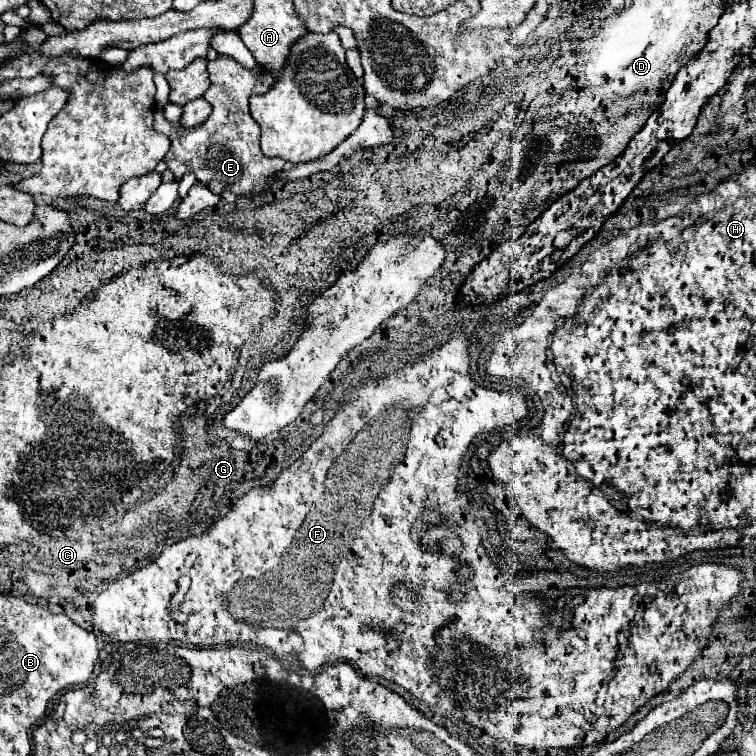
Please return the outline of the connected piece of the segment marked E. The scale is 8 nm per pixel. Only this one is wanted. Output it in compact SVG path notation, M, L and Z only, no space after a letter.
M218 57L216 61L208 61L208 71L212 85L204 93L204 97L208 103L214 105L214 111L204 121L204 125L184 129L176 127L176 123L166 121L162 109L154 113L154 129L158 133L168 135L172 143L164 161L168 169L176 175L176 179L182 179L184 173L192 171L200 183L208 185L218 195L222 191L232 191L236 195L260 193L268 187L268 179L284 169L284 159L266 157L262 153L260 127L250 117L248 99L252 91L254 95L266 93L274 83L274 75L264 67L244 69L240 63L228 57Z

